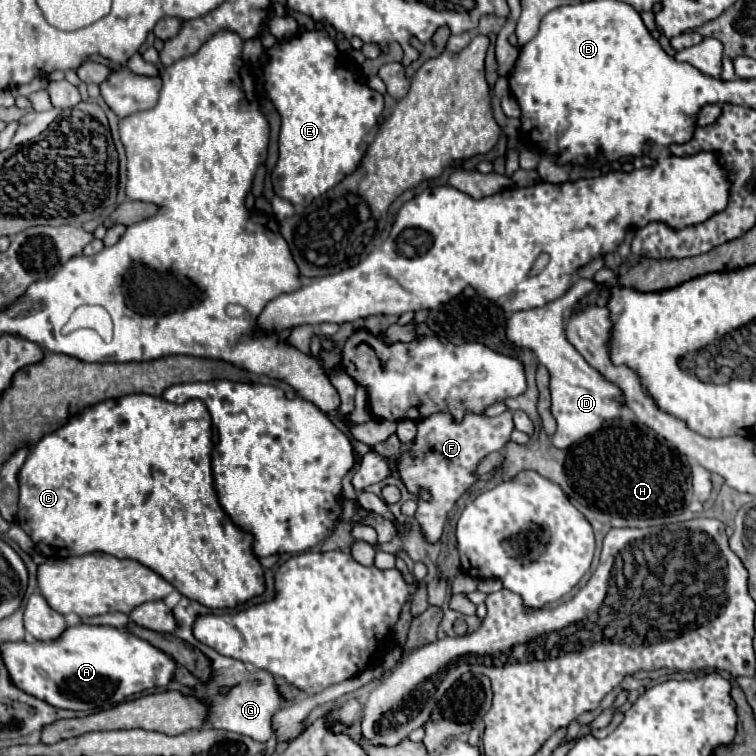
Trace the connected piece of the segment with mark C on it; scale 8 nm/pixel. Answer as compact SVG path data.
M130 394L122 398L112 398L98 402L94 406L84 408L78 414L72 414L64 426L58 430L44 434L26 456L22 468L18 470L18 492L20 492L20 506L18 506L18 524L22 530L32 538L34 548L38 554L46 558L66 558L66 556L82 556L88 552L106 552L116 558L130 558L138 560L140 564L148 566L164 580L168 580L180 594L190 600L204 604L206 608L234 608L240 602L250 600L264 592L264 572L258 558L252 554L252 536L242 532L232 524L228 514L220 508L218 496L212 486L212 468L210 468L210 454L212 454L212 418L206 410L204 402L198 398L188 400L184 404L166 402L162 396L150 394Z

